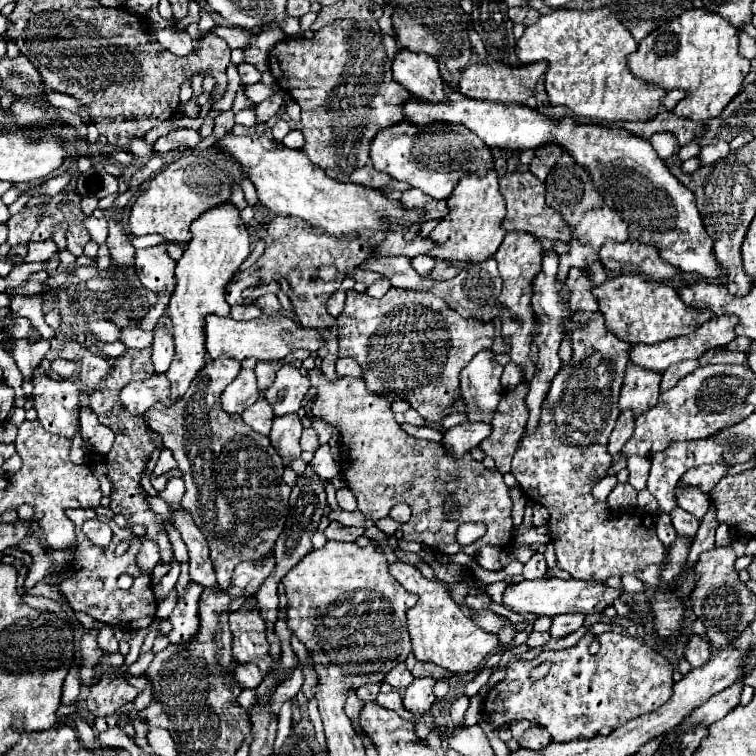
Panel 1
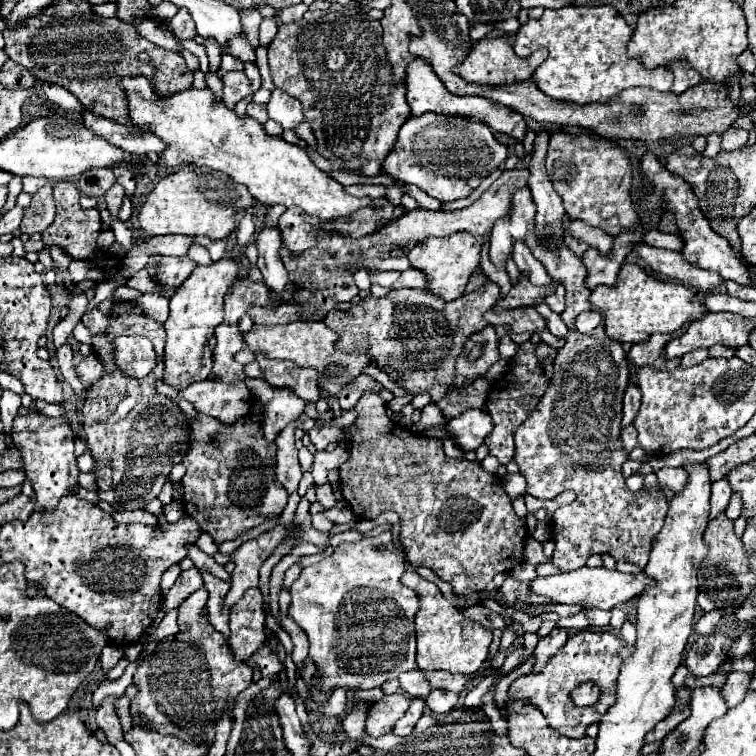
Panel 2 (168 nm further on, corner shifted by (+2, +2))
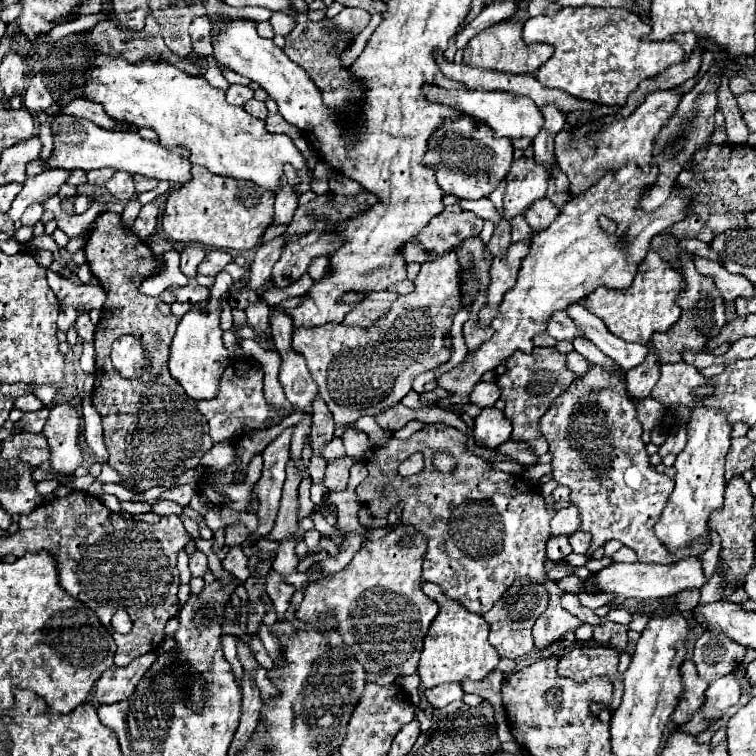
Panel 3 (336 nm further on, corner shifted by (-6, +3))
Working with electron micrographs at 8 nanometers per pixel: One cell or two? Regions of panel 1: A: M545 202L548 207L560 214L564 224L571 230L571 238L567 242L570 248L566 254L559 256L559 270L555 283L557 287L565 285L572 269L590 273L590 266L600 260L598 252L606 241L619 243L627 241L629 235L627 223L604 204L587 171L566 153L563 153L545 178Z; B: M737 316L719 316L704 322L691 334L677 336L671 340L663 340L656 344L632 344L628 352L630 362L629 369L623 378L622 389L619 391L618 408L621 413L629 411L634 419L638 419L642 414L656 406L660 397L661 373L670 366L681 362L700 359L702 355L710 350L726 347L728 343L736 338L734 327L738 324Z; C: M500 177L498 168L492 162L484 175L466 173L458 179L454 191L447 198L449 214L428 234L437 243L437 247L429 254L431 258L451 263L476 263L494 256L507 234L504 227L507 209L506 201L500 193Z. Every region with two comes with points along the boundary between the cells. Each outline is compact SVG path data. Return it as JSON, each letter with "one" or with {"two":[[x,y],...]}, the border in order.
{"A":"one","B":{"two":[[631,363],[643,369],[660,373]]},"C":"one"}

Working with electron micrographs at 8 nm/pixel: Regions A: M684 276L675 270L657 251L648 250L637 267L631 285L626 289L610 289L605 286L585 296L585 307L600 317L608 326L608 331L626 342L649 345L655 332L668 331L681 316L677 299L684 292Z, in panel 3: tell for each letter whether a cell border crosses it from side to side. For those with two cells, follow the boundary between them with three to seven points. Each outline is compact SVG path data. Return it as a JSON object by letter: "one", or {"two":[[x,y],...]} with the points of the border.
{"A":"one"}

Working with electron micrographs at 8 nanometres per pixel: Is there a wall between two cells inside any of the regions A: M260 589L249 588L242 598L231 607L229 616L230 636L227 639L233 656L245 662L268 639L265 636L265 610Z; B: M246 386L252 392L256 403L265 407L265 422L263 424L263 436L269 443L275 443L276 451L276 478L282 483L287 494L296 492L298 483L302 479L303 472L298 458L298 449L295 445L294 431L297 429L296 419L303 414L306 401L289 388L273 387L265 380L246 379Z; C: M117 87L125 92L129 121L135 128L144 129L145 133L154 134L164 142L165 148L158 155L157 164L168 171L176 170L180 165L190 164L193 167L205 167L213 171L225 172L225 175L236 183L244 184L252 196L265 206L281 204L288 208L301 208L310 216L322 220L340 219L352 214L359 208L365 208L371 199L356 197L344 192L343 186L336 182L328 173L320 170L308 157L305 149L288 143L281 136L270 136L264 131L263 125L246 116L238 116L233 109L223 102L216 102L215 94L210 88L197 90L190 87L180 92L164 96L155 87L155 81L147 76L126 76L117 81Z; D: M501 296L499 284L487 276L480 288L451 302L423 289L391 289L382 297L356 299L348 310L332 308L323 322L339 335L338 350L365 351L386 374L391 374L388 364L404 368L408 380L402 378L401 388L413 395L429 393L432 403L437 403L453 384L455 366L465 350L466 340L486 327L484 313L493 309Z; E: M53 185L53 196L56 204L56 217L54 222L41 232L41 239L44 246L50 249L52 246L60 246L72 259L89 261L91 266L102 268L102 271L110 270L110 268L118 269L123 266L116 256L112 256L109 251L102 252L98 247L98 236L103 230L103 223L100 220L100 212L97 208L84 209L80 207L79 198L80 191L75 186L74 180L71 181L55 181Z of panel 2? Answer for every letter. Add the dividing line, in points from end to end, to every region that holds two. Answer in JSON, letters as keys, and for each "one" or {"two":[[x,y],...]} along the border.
{"A":"one","B":{"two":[[295,421],[293,420],[275,438],[275,442]]},"C":"one","D":"one","E":"one"}

